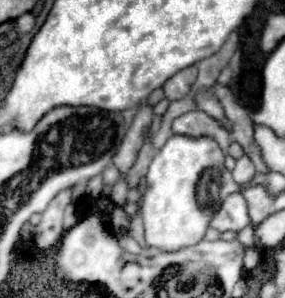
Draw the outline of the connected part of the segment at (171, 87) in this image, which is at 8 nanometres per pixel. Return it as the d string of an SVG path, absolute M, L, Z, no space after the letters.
M192 65L188 69L182 69L178 71L174 77L170 77L166 83L164 83L164 93L166 93L166 99L168 101L176 101L176 99L182 99L190 93L194 81L196 81L196 75L198 75L198 69Z

